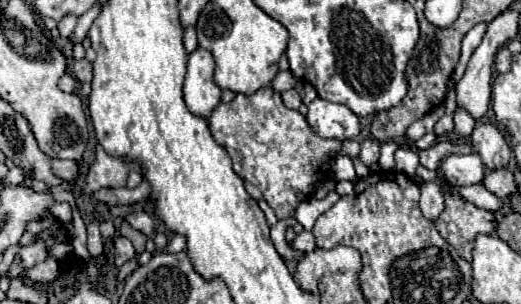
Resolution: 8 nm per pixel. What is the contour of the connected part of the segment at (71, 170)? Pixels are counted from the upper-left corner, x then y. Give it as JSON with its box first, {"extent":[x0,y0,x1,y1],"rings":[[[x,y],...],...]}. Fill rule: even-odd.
{"extent":[51,160,79,180],"rings":[[[51,160],[51,170],[61,180],[75,180],[79,176],[79,168],[75,160]]]}

